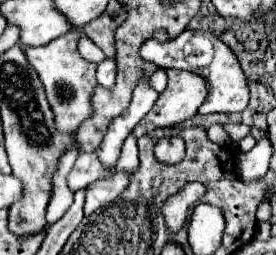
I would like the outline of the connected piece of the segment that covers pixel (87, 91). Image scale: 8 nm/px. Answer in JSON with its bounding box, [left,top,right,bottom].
[24,30,96,134]

